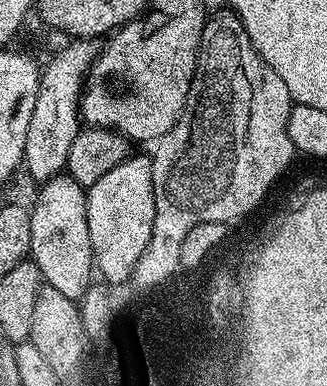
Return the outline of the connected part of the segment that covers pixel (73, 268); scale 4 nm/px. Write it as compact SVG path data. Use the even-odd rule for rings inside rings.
M59 174L39 188L41 190L30 211L31 259L41 270L43 281L50 288L59 290L64 297L81 299L90 287L94 274L85 189L68 174Z

